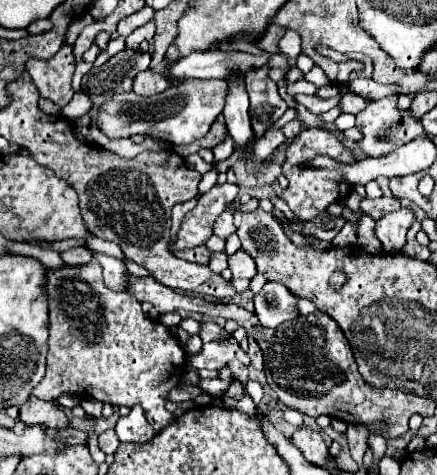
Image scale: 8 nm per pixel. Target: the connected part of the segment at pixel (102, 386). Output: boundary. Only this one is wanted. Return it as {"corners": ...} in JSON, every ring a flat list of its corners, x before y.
{"corners":[[90,260,88,264,80,264,80,266,62,266,58,270,46,270,46,292,48,292,48,310,50,310,50,322,48,322,48,332,50,332,50,338,48,338,48,356,46,356,46,376,44,380,40,380,40,384,32,390,32,394,40,400,56,400,60,394,74,394,74,396,80,396,80,398,94,398,94,400,100,400,100,402,106,402,106,404,112,404,112,406,136,406,140,404,140,408,144,410,144,416,146,420,154,426,156,432,160,432,160,428,166,428,170,422,172,422,172,412,166,410,166,396,172,388,176,388,176,384,180,384,180,378,184,374,184,368,186,368,186,352,182,350,180,346,180,340,174,338,174,334,160,322,148,318,142,308,140,308,140,302,128,294,128,292,112,292,106,288,106,284,102,282,102,266,98,264,98,260]]}

